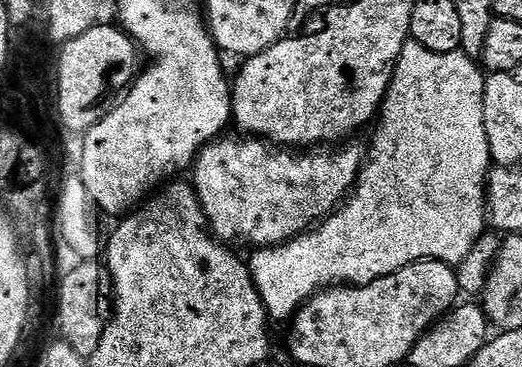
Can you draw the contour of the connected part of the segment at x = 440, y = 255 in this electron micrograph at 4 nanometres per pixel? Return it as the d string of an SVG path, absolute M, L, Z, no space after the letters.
M411 40L406 43L396 65L396 77L388 85L388 95L380 107L372 147L367 147L366 161L352 193L315 228L281 246L253 249L252 258L247 259L269 319L291 319L309 298L330 286L365 286L415 262L447 262L456 268L470 256L470 248L490 222L488 176L494 163L484 119L485 81L485 71L469 54L460 50L439 54Z

